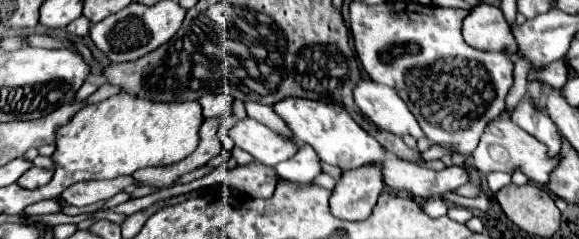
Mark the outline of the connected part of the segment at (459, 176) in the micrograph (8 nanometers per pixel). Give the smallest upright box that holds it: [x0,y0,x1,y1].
[382,156,468,196]

